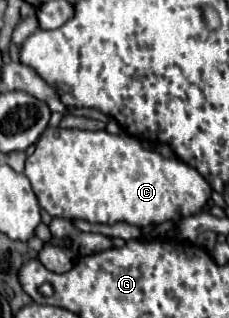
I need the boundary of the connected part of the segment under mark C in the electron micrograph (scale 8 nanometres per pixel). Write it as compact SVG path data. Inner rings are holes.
M47 127L37 141L37 149L25 163L25 175L39 199L39 205L53 217L85 219L89 223L115 225L119 221L149 227L165 221L183 219L201 213L211 197L209 183L187 163L177 157L163 159L159 153L143 149L141 143L129 135L111 135L107 131L81 131Z

